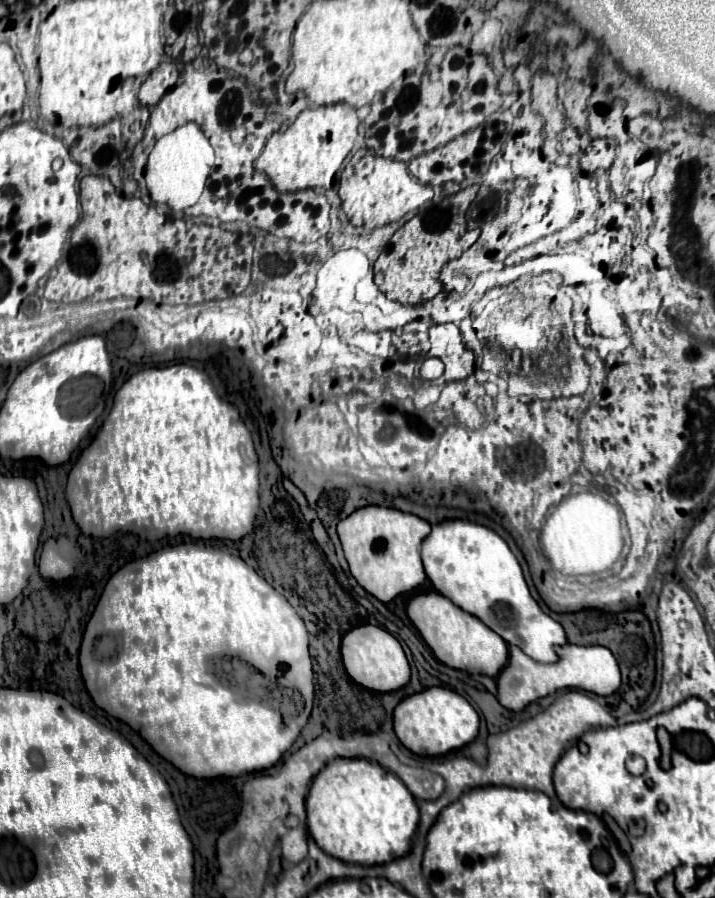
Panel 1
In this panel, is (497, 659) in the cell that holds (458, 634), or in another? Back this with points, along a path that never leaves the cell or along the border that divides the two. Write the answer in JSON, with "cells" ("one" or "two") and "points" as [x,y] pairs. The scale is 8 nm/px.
{"cells":"one","points":[[476,649]]}

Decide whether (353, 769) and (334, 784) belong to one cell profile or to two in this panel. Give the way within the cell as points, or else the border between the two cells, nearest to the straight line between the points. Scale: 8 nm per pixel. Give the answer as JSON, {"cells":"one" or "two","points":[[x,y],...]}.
{"cells":"one","points":[[348,788]]}

